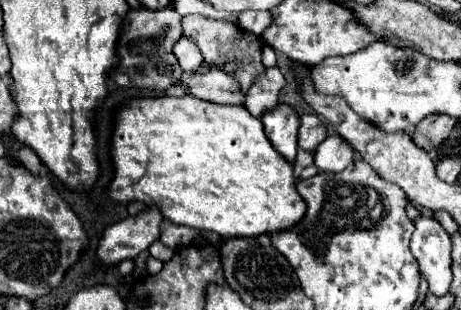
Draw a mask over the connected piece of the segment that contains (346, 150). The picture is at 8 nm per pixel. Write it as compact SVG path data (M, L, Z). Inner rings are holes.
M340 135L326 137L326 141L320 147L316 147L316 151L314 151L314 163L320 171L340 173L352 161L354 161L354 149Z

